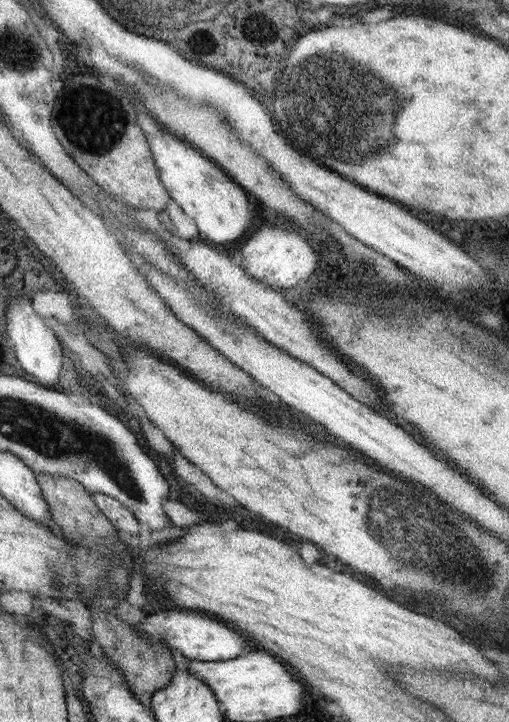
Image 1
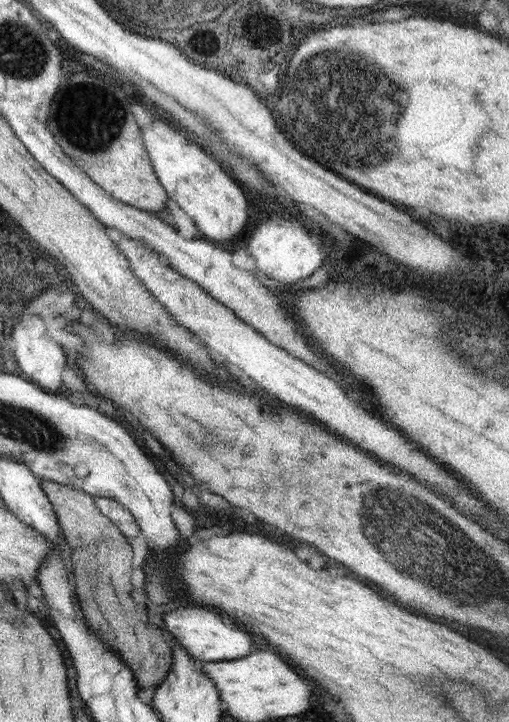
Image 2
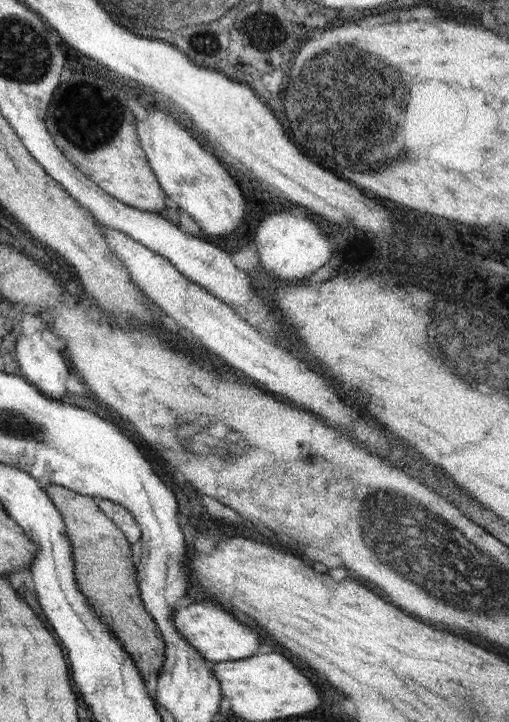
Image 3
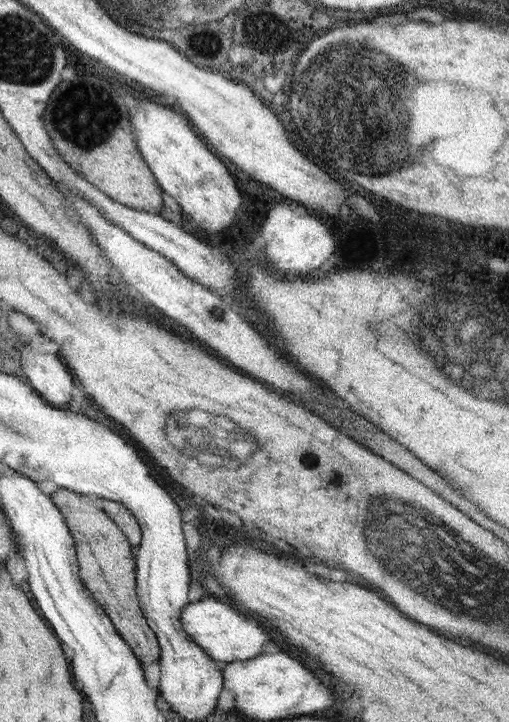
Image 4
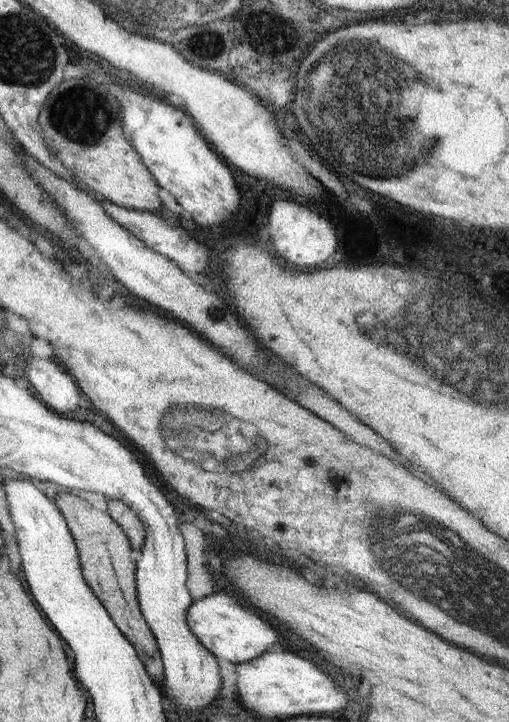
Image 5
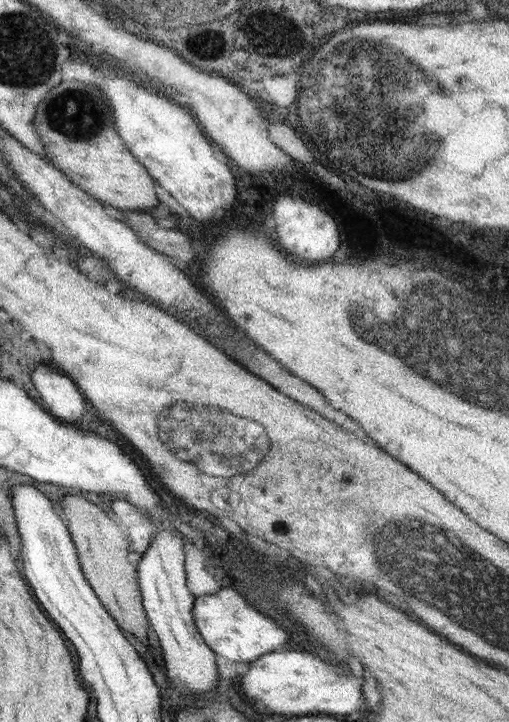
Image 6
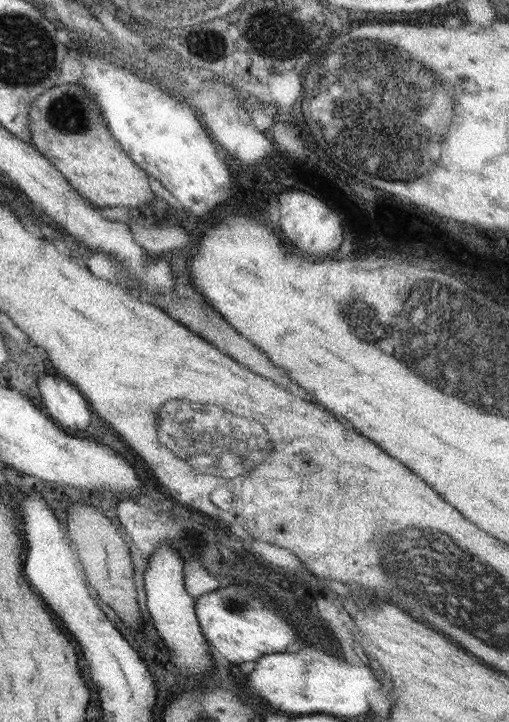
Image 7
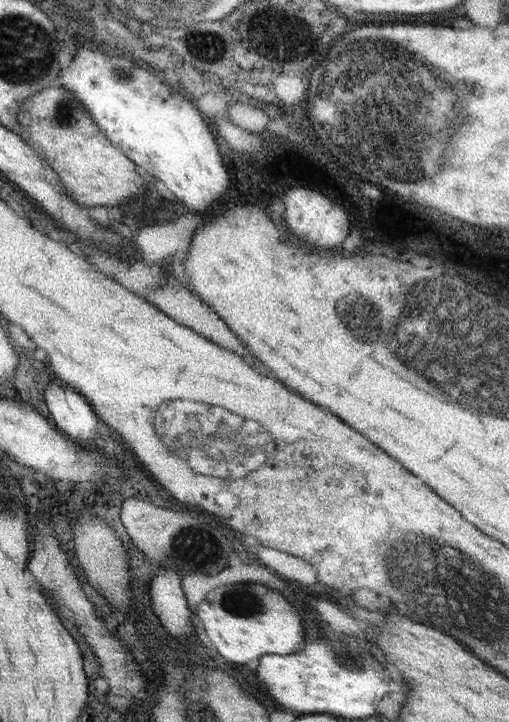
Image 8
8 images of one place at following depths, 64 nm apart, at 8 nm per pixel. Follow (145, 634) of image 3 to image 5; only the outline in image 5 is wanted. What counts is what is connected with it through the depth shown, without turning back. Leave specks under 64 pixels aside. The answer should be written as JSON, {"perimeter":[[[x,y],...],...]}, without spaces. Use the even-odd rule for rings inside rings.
{"perimeter":[[[62,492],[62,494],[54,496],[54,502],[62,513],[67,528],[75,541],[80,555],[79,563],[82,574],[86,583],[92,589],[92,593],[98,597],[102,606],[109,612],[120,632],[134,646],[140,646],[146,656],[152,657],[158,652],[159,648],[151,628],[139,609],[135,582],[136,565],[131,559],[133,550],[126,534],[109,514],[90,506],[80,496],[74,496],[70,492]]]}

